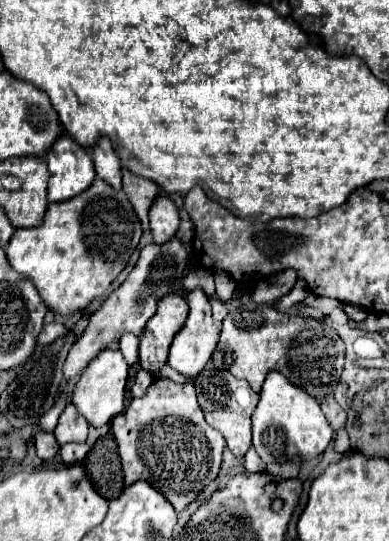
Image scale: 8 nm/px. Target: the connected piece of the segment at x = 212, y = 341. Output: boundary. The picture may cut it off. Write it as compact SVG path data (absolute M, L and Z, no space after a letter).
M196 287L192 291L188 291L186 295L188 299L188 305L190 305L190 315L186 319L186 323L182 325L182 329L176 333L172 345L170 345L170 355L168 355L168 365L176 371L180 371L182 375L194 379L202 369L204 365L210 361L214 349L216 349L216 343L218 343L218 335L220 335L220 329L216 327L214 319L212 319L212 309L210 309L210 301L208 301L208 295Z

